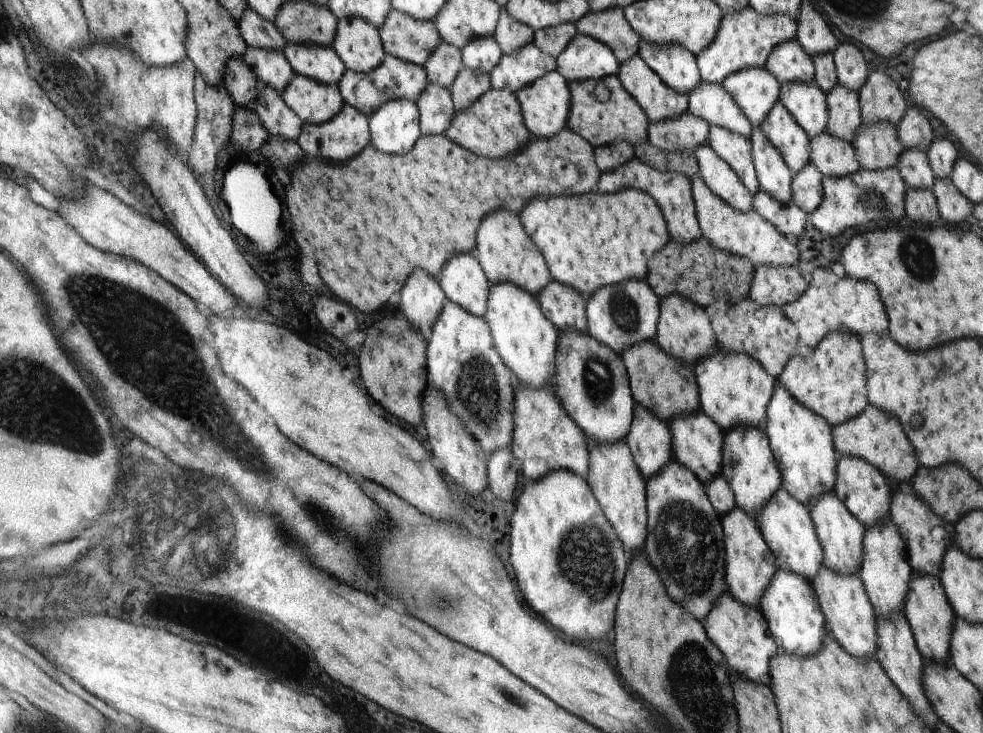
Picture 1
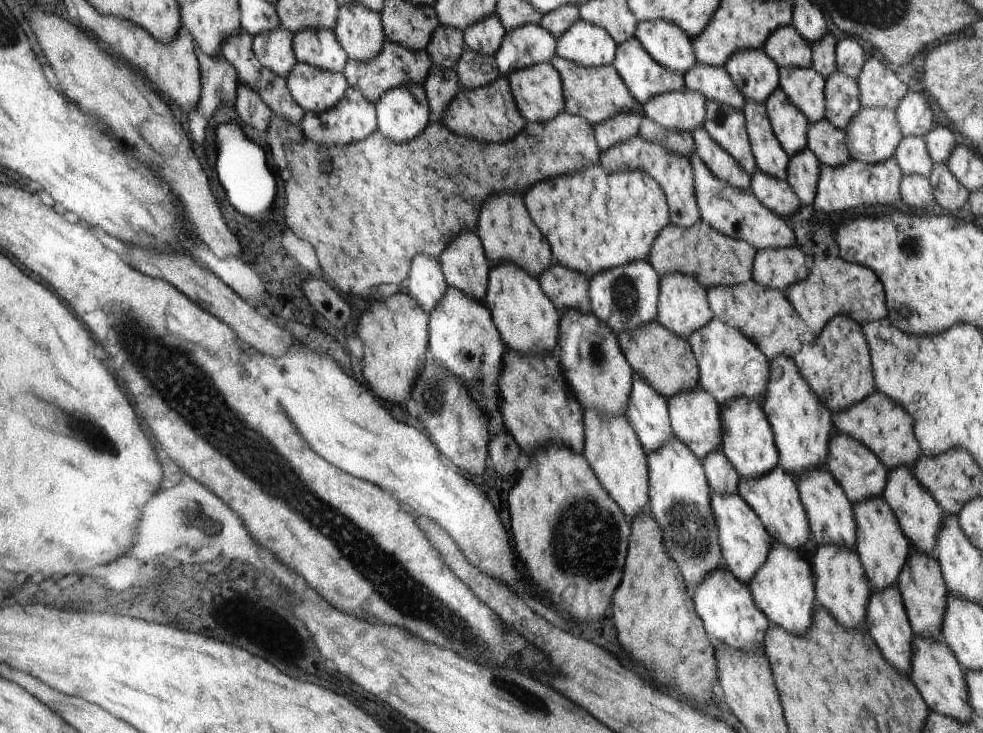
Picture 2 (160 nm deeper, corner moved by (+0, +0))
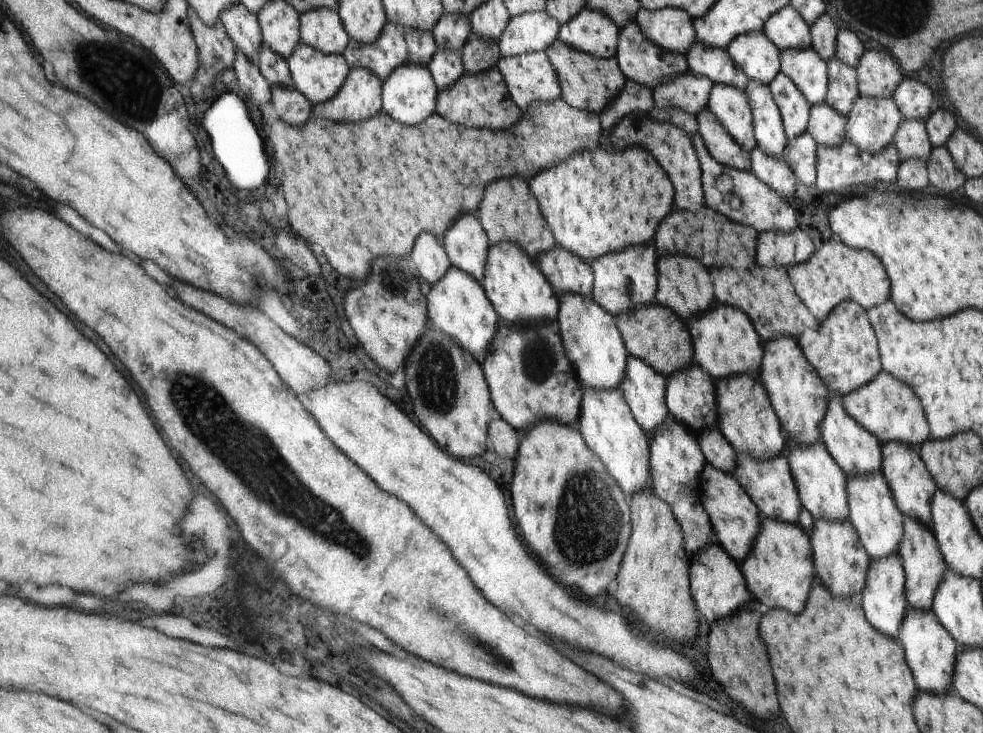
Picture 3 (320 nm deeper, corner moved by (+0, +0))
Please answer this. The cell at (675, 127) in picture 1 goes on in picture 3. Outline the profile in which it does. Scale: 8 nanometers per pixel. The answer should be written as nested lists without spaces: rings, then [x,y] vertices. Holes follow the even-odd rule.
[[[690,70],[670,78],[664,86],[656,86],[652,92],[655,108],[672,110],[680,108],[688,114],[697,115],[708,105],[714,83],[706,76],[696,76]]]

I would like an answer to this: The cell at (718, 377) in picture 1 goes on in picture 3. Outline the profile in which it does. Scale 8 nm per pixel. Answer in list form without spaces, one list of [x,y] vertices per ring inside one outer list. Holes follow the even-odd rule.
[[[715,303],[706,314],[690,317],[688,328],[692,333],[695,363],[708,372],[715,383],[734,376],[758,375],[765,356],[764,345],[753,322],[742,310]]]

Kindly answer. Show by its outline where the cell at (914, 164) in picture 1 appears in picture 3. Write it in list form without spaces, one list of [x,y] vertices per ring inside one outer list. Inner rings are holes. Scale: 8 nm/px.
[[[904,120],[893,144],[902,161],[912,158],[927,162],[933,150],[927,136],[925,120]]]

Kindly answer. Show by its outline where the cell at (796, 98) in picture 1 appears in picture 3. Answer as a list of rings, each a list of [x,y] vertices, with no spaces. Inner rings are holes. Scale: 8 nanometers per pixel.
[[[810,48],[806,50],[781,50],[781,73],[786,74],[810,106],[822,104],[828,89],[828,68],[818,52]]]

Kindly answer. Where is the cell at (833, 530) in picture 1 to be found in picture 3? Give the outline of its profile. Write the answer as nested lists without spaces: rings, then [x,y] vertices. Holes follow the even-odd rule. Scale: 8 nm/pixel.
[[[820,440],[810,446],[796,446],[788,442],[790,447],[789,467],[793,478],[801,492],[802,506],[810,512],[814,520],[824,518],[830,522],[846,522],[849,516],[849,498],[846,498],[846,476],[834,458],[830,456],[826,446]]]

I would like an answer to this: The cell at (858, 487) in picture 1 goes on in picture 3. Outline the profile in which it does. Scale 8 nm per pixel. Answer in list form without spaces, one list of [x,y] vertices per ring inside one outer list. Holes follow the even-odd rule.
[[[830,394],[830,410],[825,416],[825,421],[822,422],[820,441],[826,446],[826,450],[834,458],[834,462],[837,462],[841,470],[845,471],[850,478],[854,474],[880,472],[880,466],[884,465],[884,460],[880,454],[878,438],[874,434],[870,434],[870,430],[860,426],[850,414],[846,414],[846,410],[842,406],[842,398],[844,396],[840,396],[840,394]]]

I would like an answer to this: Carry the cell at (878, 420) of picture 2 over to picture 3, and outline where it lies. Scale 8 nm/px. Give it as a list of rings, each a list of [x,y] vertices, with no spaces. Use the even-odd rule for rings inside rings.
[[[884,370],[866,386],[844,396],[842,406],[846,414],[850,414],[860,426],[870,430],[870,434],[880,438],[883,445],[888,442],[900,442],[900,444],[906,444],[908,448],[919,449],[929,440],[930,430],[928,430],[928,422],[926,422],[926,414],[920,398],[914,394],[910,386],[886,374]]]

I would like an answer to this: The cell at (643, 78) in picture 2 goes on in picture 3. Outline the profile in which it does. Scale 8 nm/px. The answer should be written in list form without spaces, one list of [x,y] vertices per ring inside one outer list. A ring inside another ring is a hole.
[[[636,20],[620,28],[620,43],[617,46],[616,60],[626,79],[640,86],[646,86],[650,92],[654,92],[656,86],[664,86],[670,78],[688,70],[687,59],[684,55],[667,52],[660,46],[656,46],[654,42],[647,40],[642,36]]]

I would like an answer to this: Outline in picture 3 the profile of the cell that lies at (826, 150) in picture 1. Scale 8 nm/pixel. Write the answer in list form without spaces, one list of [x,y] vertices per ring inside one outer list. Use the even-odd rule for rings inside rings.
[[[824,101],[812,107],[807,132],[818,146],[840,146],[845,142],[846,118]]]

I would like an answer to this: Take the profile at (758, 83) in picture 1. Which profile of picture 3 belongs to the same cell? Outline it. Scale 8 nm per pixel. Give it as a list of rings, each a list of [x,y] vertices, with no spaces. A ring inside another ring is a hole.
[[[764,30],[738,37],[727,51],[746,78],[758,84],[769,86],[781,73],[781,52],[766,38]]]

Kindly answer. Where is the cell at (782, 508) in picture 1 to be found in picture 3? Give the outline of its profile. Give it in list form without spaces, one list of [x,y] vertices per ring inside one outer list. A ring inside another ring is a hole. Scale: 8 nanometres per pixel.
[[[737,453],[736,459],[738,462],[736,462],[734,476],[746,494],[749,494],[749,498],[756,504],[762,516],[782,520],[788,524],[798,524],[798,514],[802,510],[802,504],[796,492],[797,486],[794,486],[796,480],[793,478],[792,468],[789,467],[789,460],[781,455],[768,460],[758,460],[748,454]]]

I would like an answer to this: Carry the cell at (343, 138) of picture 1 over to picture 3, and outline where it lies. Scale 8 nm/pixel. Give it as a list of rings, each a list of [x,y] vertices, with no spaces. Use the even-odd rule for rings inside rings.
[[[356,68],[349,74],[341,91],[330,101],[312,106],[310,116],[316,112],[324,118],[360,122],[374,116],[382,108],[383,82],[366,68]]]

